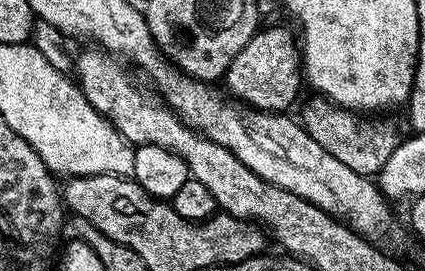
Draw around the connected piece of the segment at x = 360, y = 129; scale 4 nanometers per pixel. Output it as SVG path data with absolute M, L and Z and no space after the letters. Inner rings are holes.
M313 98L303 105L302 115L300 114L302 127L310 134L312 141L316 141L320 149L332 153L336 161L348 165L348 169L358 175L377 176L400 142L397 125L386 119L390 117L371 117L366 113L347 111L330 99Z

